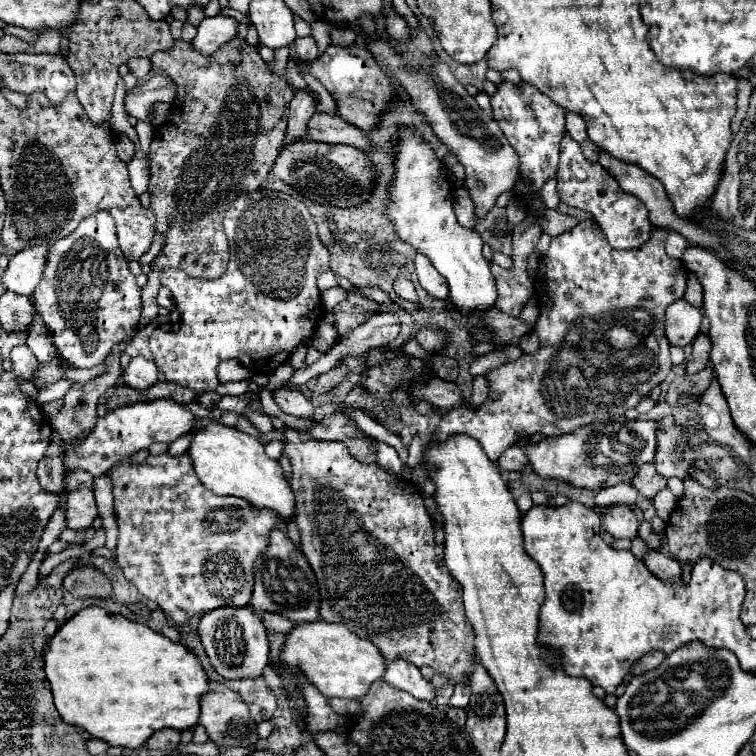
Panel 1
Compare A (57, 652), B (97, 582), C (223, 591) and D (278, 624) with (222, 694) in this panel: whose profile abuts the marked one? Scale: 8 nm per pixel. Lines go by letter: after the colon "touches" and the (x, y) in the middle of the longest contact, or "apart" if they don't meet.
A: touches (198, 701)
B: apart
C: apart
D: apart

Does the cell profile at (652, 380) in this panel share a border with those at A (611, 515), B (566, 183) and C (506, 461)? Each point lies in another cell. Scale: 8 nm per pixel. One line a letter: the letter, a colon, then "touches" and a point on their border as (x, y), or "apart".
A: apart
B: touches (619, 248)
C: touches (505, 450)

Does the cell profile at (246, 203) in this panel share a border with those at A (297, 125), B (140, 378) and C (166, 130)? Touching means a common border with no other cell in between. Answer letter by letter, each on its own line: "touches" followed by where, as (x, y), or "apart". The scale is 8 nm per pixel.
A: apart
B: touches (155, 364)
C: touches (226, 238)

